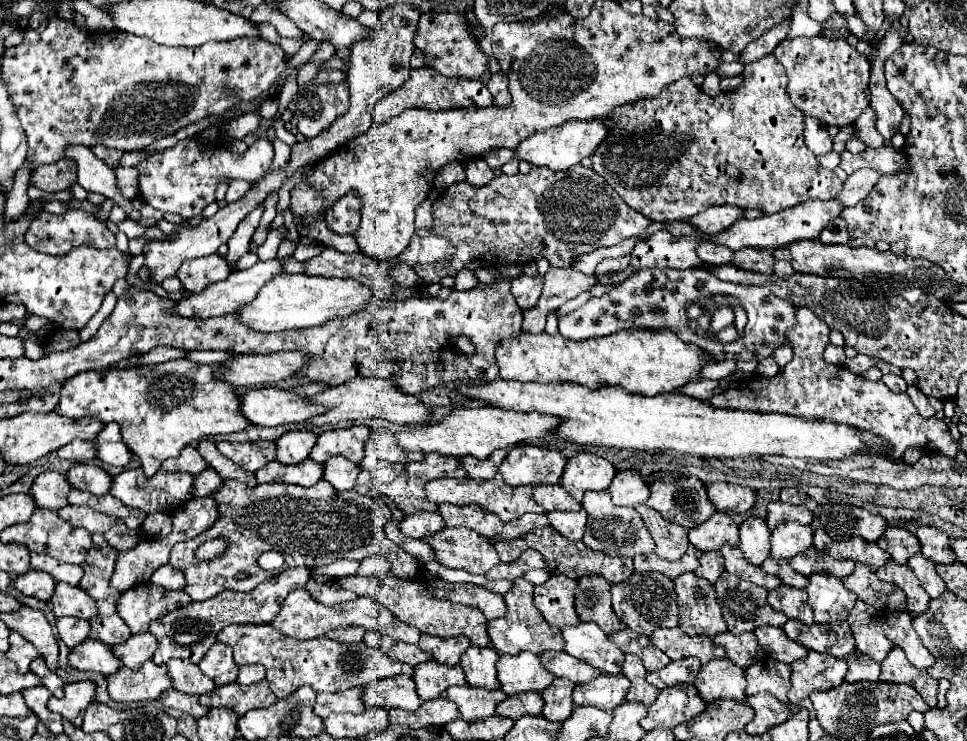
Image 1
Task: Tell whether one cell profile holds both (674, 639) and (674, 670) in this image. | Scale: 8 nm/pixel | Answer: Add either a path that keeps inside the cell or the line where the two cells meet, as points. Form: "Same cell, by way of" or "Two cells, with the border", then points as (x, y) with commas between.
Two cells, with the border (672, 660), (676, 661), (679, 659), (686, 659), (689, 657), (697, 657), (697, 659), (701, 660), (702, 664)

